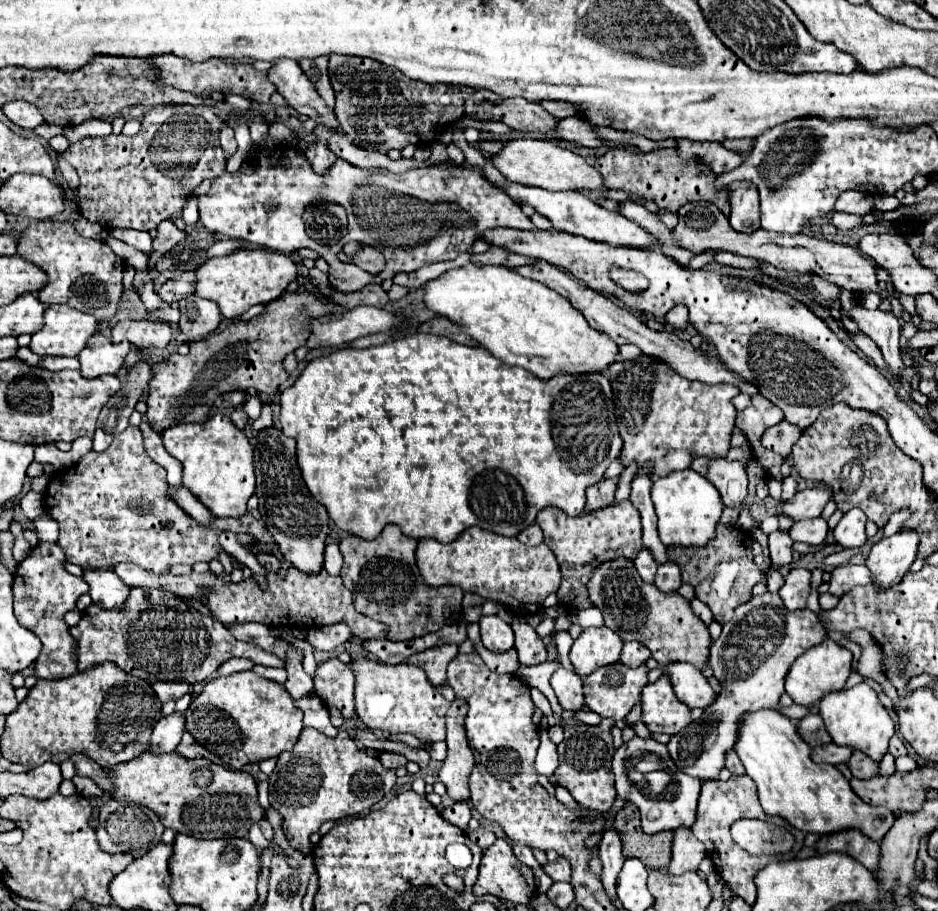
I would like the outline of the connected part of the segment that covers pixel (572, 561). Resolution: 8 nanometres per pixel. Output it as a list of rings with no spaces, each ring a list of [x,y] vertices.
[[[629,499],[611,503],[591,513],[581,513],[577,517],[569,517],[559,507],[549,505],[537,513],[537,523],[543,529],[545,543],[555,553],[563,573],[561,587],[557,591],[559,603],[569,609],[591,607],[585,587],[595,565],[603,563],[603,559],[615,559],[615,555],[625,555],[629,559],[635,559],[635,555],[641,551],[639,511],[629,503]]]

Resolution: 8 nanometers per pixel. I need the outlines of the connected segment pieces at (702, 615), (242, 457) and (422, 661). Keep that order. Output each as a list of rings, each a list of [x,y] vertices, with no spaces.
[[[693,599],[693,601],[691,601],[691,609],[693,609],[693,613],[695,613],[705,625],[709,625],[709,623],[713,621],[711,611],[705,607],[705,603],[699,603],[699,599]]]
[[[215,413],[205,423],[177,423],[161,433],[163,445],[183,465],[183,485],[215,515],[215,517],[241,517],[247,513],[247,501],[255,493],[255,473],[251,467],[253,447],[247,435],[237,429],[223,413]]]
[[[439,645],[433,649],[425,649],[421,653],[415,653],[405,663],[419,665],[427,673],[427,679],[435,687],[441,687],[447,681],[447,665],[455,655],[457,655],[457,645]]]

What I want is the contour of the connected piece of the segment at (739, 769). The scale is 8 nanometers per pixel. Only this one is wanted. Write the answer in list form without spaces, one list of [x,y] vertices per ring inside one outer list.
[[[734,749],[726,753],[725,767],[729,769],[733,775],[743,775],[743,773],[745,773],[745,771],[743,771],[743,765],[741,765],[741,761],[739,761],[739,757]]]

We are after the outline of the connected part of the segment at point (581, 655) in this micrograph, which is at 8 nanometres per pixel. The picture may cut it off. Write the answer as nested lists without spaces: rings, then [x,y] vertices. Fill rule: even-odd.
[[[589,627],[573,643],[569,659],[579,677],[589,675],[597,667],[619,661],[623,641],[609,627]]]

